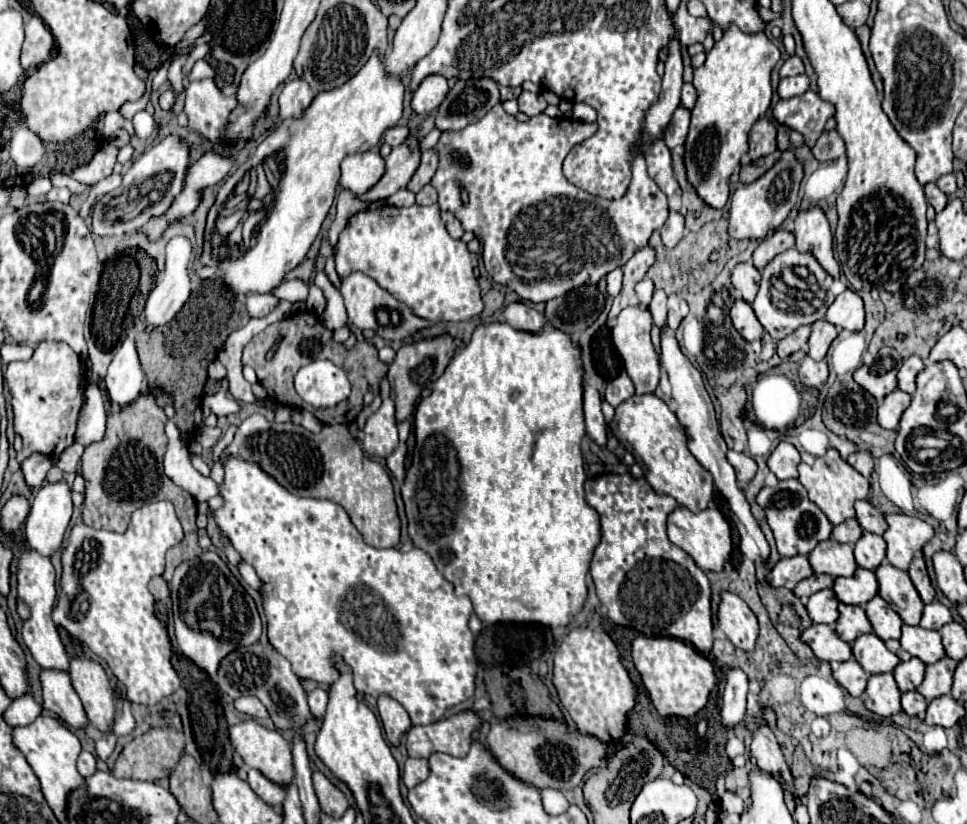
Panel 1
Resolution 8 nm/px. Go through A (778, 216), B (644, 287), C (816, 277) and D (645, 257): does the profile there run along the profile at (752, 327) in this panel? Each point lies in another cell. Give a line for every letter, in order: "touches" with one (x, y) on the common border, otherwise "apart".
A: apart
B: apart
C: touches (756, 317)
D: apart

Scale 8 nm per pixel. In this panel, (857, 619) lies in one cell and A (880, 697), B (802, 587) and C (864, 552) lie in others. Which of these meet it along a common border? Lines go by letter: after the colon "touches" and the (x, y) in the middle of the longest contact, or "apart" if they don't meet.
A: apart
B: apart
C: apart

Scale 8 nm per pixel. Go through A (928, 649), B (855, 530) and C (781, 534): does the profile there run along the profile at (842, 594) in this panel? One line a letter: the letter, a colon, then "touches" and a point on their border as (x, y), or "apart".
A: apart
B: apart
C: apart

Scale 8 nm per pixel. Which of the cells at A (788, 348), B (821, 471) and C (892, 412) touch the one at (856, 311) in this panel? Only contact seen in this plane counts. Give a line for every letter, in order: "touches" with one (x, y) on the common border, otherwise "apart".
A: apart
B: apart
C: apart

